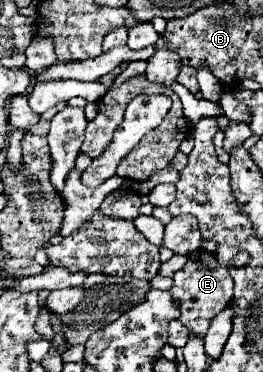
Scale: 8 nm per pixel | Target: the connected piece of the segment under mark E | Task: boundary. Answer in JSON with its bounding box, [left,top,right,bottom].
[171,248,233,338]

